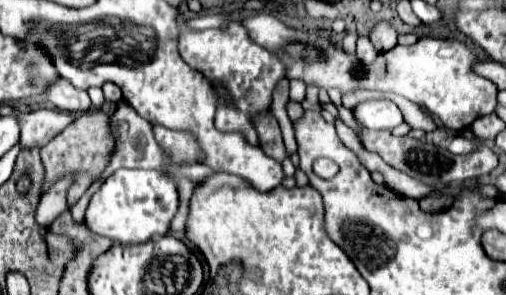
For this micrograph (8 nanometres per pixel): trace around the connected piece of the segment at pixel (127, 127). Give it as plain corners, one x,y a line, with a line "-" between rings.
121,102
121,106
111,116
111,130
115,138
113,158
94,182
105,181
117,168
163,168
167,164
163,152
151,136
151,124
143,120
133,106

